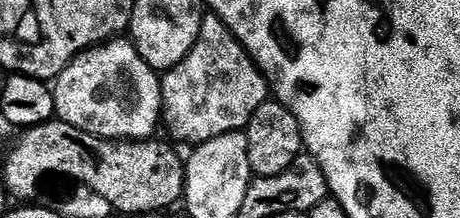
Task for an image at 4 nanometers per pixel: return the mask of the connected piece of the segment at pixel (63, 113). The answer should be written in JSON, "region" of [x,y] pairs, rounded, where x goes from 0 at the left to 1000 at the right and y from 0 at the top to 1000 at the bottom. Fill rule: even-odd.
{"region":[[[243,174],[226,197],[207,206],[204,220],[189,225],[187,239],[174,239],[170,257],[157,275],[154,298],[141,317],[115,372],[115,417],[120,427],[120,532],[135,564],[146,569],[152,587],[163,587],[191,624],[211,624],[228,642],[315,642],[339,619],[337,583],[348,583],[350,518],[354,509],[354,394],[350,381],[348,335],[335,312],[326,312],[309,266],[302,261],[302,239],[276,174]]]}

